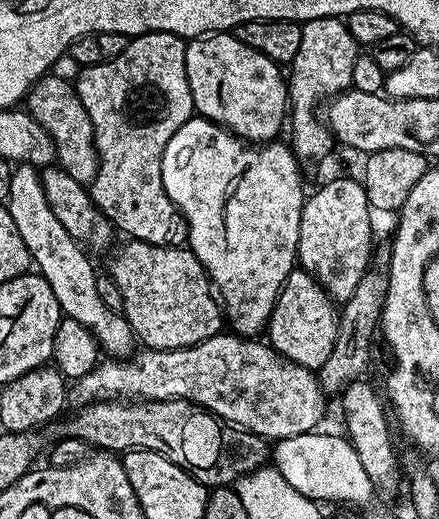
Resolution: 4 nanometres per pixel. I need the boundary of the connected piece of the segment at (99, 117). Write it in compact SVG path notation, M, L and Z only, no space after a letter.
M138 33L123 55L111 59L111 63L84 66L75 82L79 99L83 107L87 107L87 115L91 115L93 142L97 148L97 174L88 186L94 203L114 230L121 232L122 229L126 238L172 249L182 248L188 242L189 225L163 187L161 160L171 135L195 113L191 87L187 83L186 44L186 38L173 33Z

